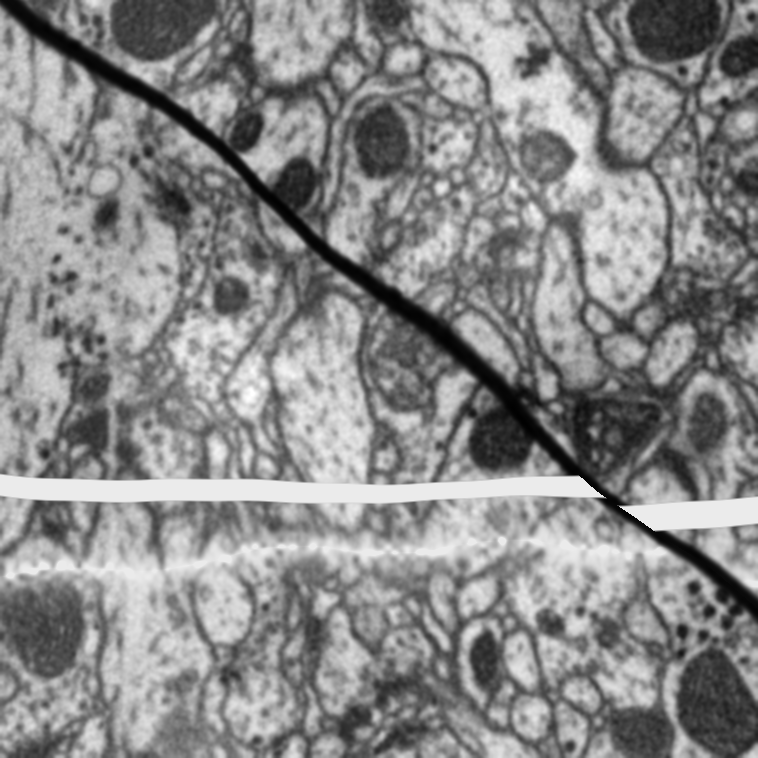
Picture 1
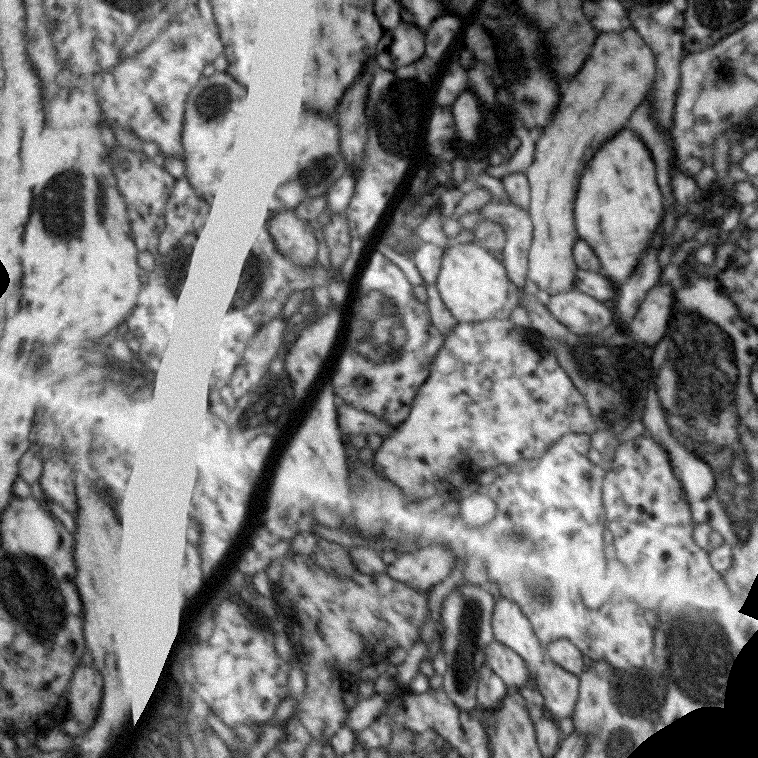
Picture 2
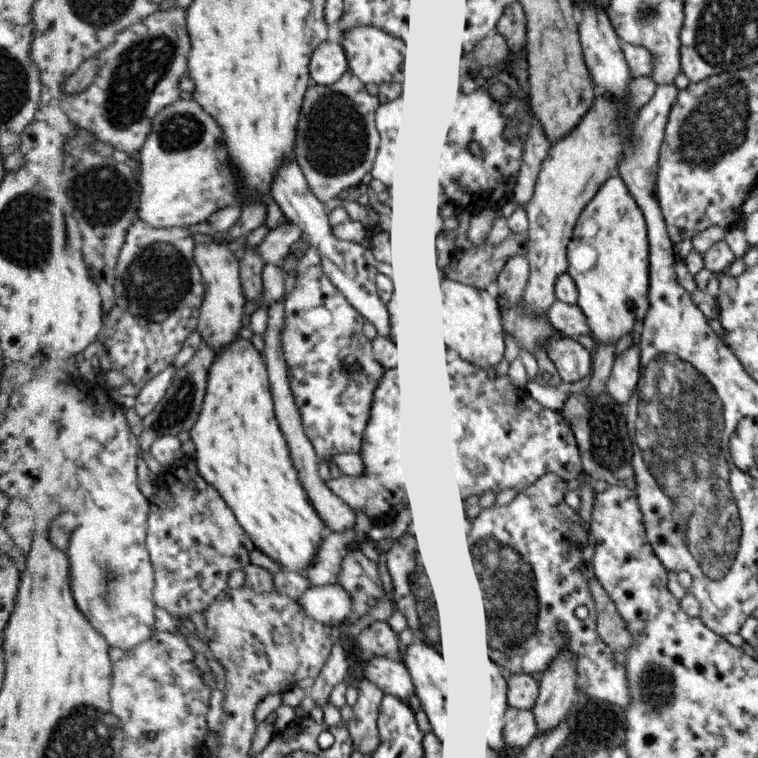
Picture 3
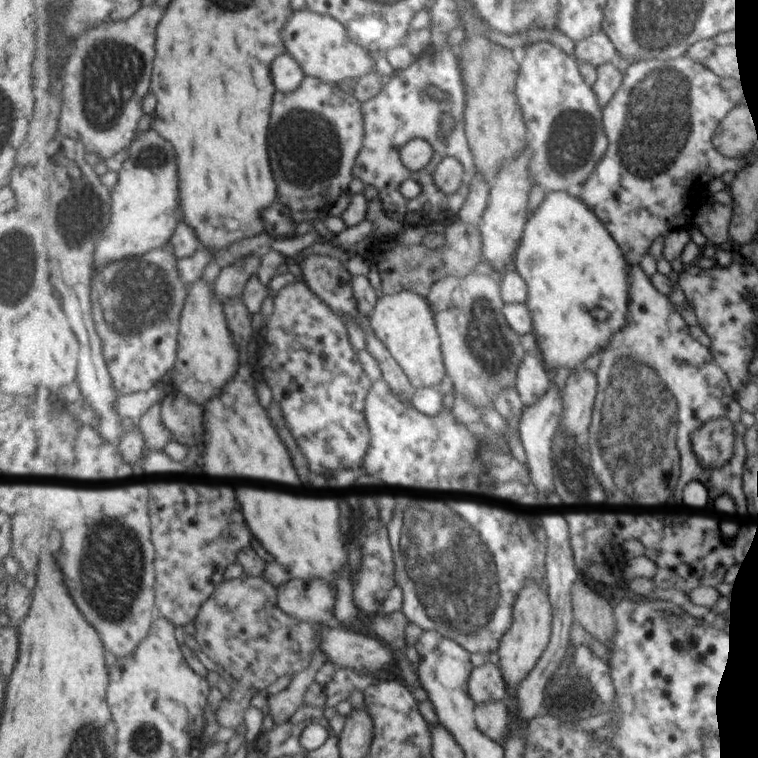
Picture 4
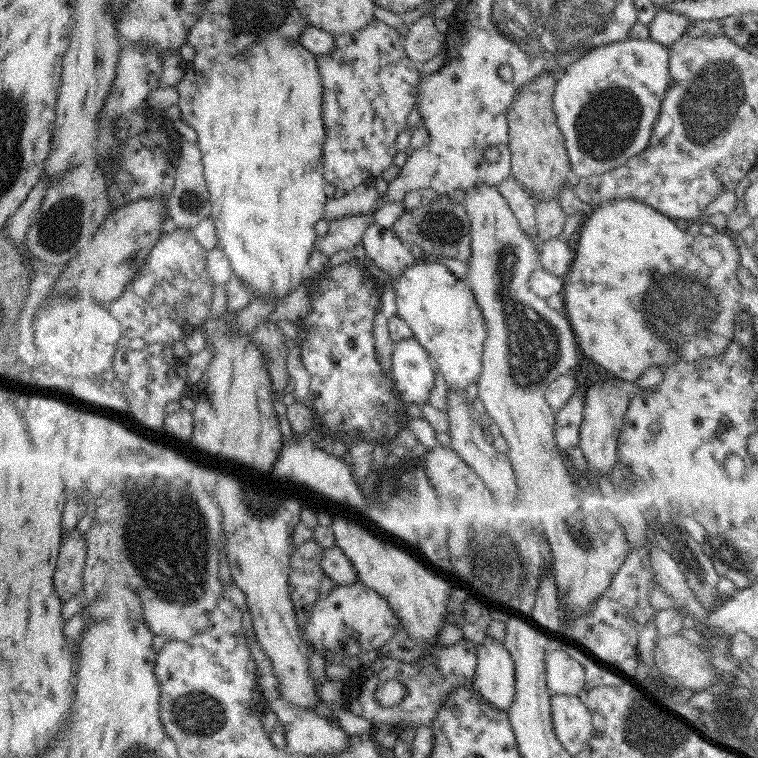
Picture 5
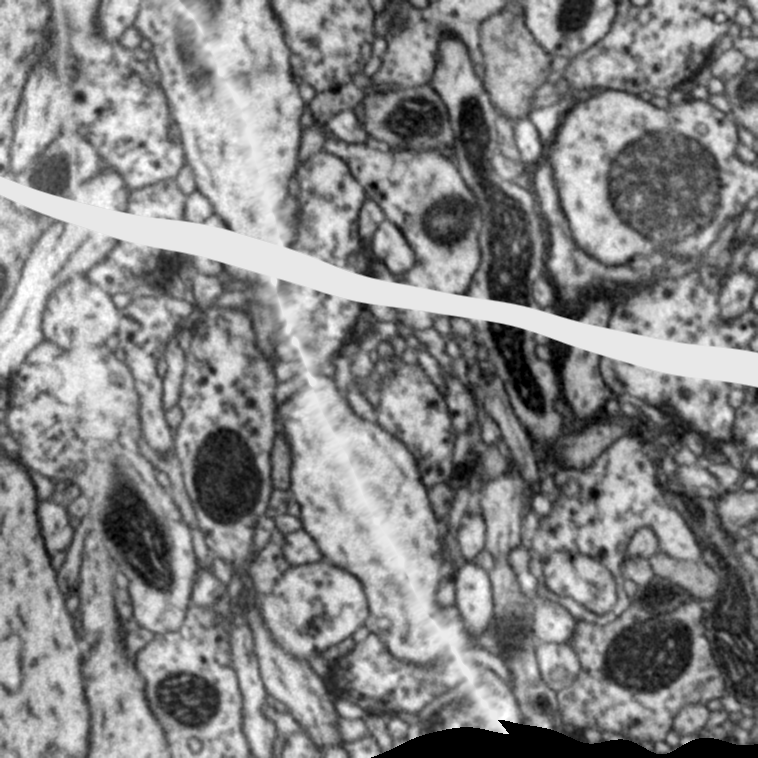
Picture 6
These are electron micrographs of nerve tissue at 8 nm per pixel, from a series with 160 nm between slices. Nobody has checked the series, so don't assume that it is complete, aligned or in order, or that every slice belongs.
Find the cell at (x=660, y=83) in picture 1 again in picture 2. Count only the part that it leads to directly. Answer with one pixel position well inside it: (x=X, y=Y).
(x=623, y=71)

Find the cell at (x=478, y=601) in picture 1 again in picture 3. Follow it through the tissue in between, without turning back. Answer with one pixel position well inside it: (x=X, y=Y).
(x=332, y=604)

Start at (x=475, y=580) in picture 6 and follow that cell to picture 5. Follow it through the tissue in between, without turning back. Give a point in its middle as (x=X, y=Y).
(x=497, y=678)

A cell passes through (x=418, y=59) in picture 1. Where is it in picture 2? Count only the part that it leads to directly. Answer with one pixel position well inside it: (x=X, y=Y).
(x=403, y=45)

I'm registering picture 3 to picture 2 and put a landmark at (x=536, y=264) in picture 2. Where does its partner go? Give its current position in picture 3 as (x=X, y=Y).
(x=529, y=302)

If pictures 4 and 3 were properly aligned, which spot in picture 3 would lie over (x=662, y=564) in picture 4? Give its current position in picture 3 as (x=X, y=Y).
(x=699, y=594)

